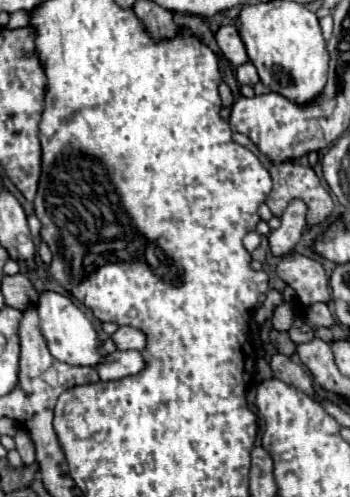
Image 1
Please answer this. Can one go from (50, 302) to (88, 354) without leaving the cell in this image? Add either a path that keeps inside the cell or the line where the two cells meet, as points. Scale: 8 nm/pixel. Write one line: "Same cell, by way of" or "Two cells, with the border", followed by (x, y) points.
Same cell, by way of (74, 344)

